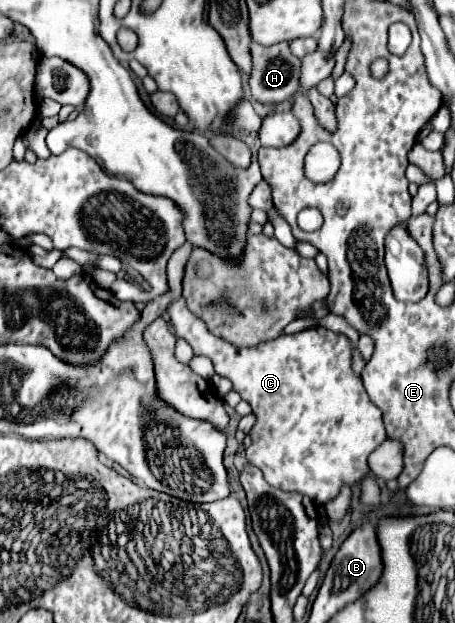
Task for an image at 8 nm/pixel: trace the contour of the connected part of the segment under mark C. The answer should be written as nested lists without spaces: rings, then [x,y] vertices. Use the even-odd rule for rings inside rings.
[[[183,299],[175,301],[167,313],[171,317],[175,335],[185,339],[193,347],[195,355],[209,357],[215,365],[215,373],[227,377],[233,383],[233,389],[251,405],[253,413],[257,415],[257,423],[249,433],[253,443],[247,449],[247,461],[263,469],[267,483],[283,491],[303,493],[321,505],[335,499],[343,485],[353,487],[369,473],[367,457],[385,441],[385,427],[381,421],[381,411],[369,401],[361,377],[351,367],[355,345],[353,341],[347,341],[343,333],[311,327],[293,335],[279,335],[277,339],[267,343],[263,341],[263,345],[247,349],[211,335],[203,321],[187,309]],[[285,469],[291,473],[291,477],[281,477]]]

